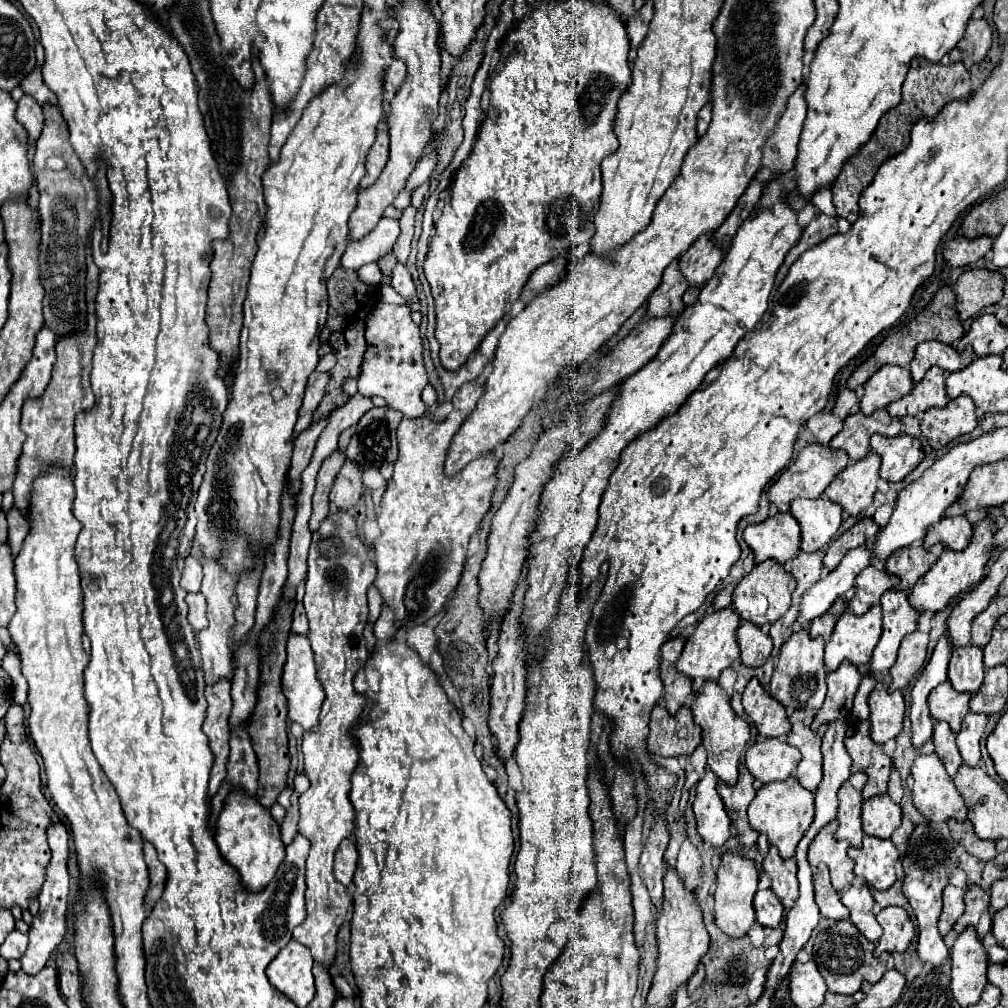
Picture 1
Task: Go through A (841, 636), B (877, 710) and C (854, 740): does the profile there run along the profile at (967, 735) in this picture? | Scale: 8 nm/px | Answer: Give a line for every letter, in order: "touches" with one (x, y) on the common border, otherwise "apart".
A: apart
B: apart
C: apart

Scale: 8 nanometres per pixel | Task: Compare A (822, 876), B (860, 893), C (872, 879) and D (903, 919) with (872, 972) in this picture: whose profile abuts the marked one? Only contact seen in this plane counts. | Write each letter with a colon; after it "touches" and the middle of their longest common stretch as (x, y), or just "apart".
A: touches (834, 920)
B: touches (860, 931)
C: apart
D: touches (874, 950)

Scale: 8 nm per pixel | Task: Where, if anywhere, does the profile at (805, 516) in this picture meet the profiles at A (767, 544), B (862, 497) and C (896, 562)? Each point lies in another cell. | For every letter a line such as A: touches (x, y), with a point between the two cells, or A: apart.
A: touches (798, 526)
B: touches (834, 502)
C: apart

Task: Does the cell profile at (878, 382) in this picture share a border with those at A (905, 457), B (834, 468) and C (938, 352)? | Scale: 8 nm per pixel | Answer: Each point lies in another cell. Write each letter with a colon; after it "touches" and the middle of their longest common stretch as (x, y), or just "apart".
A: apart
B: apart
C: touches (910, 375)

